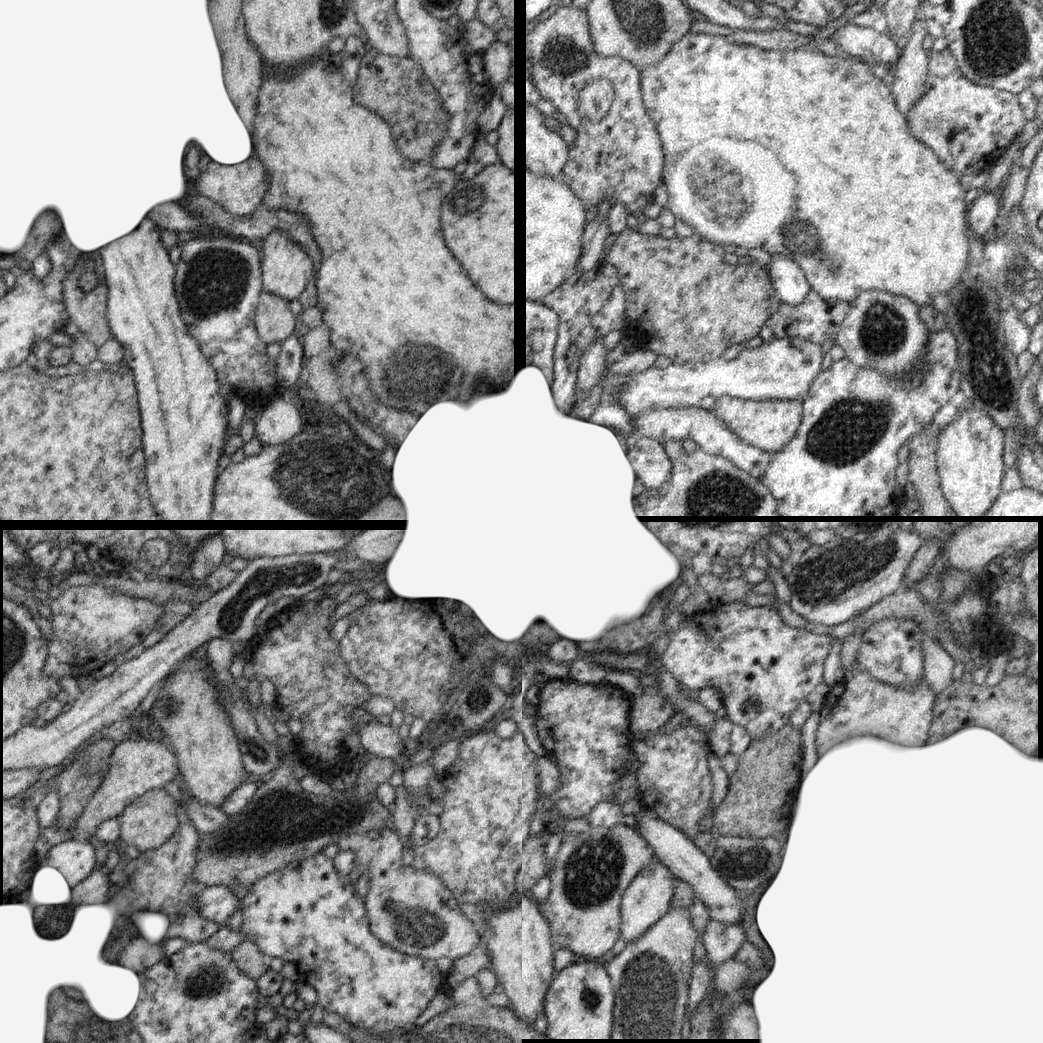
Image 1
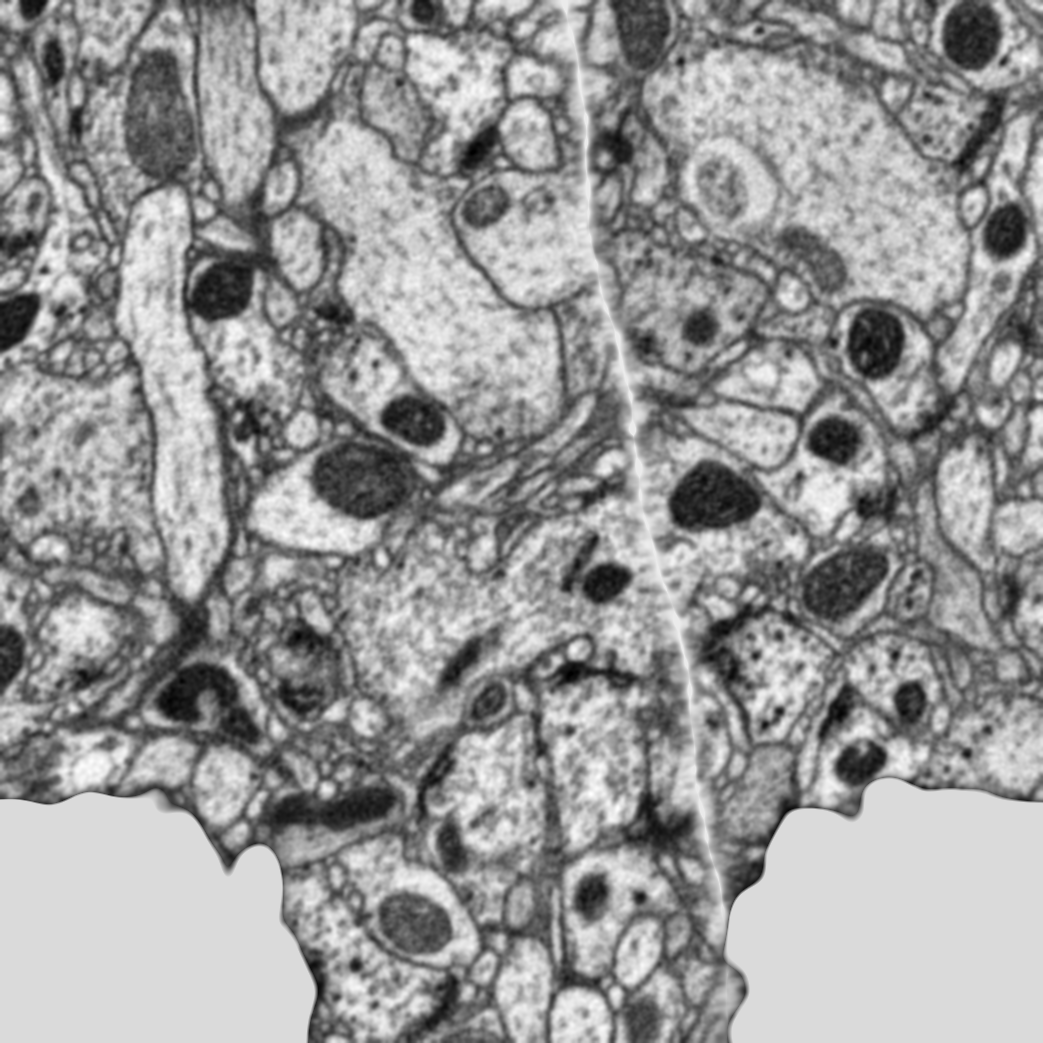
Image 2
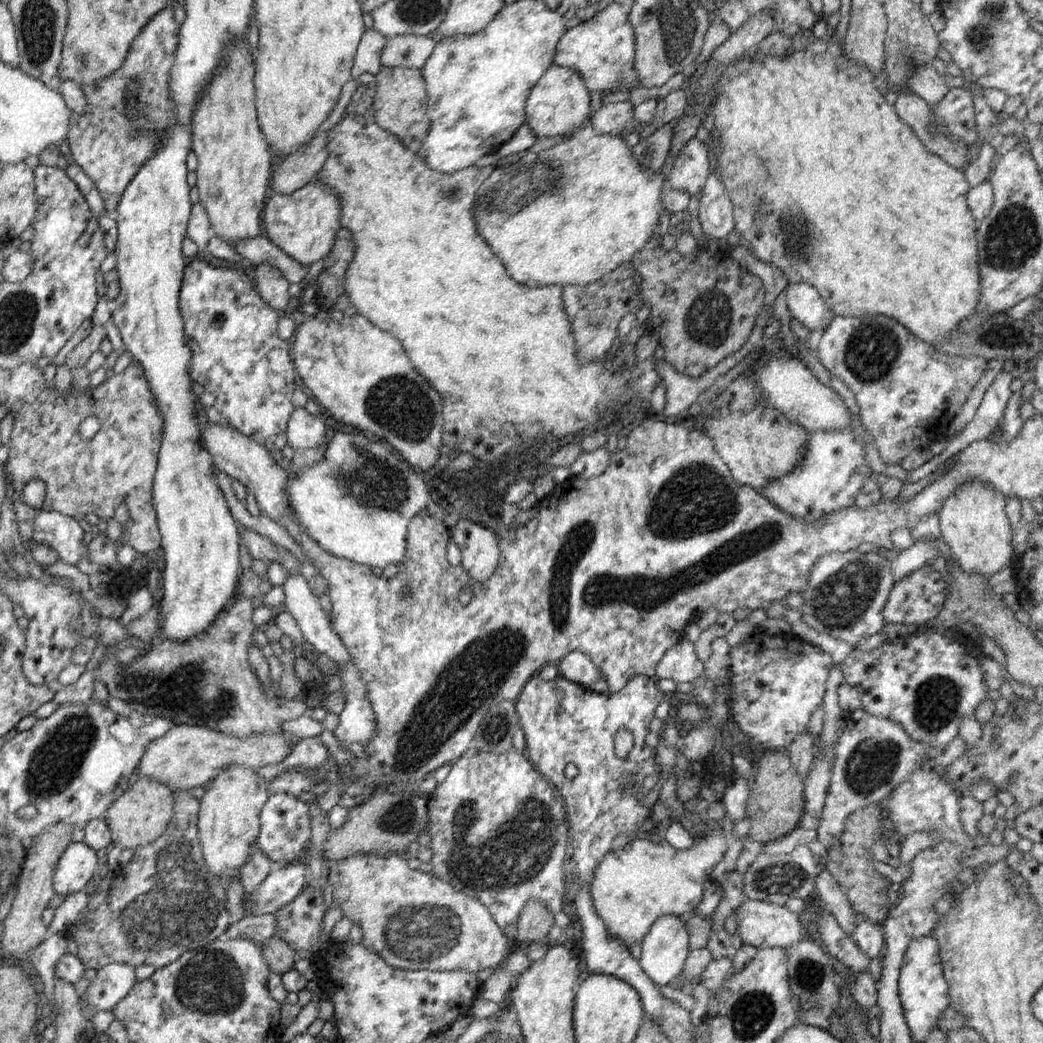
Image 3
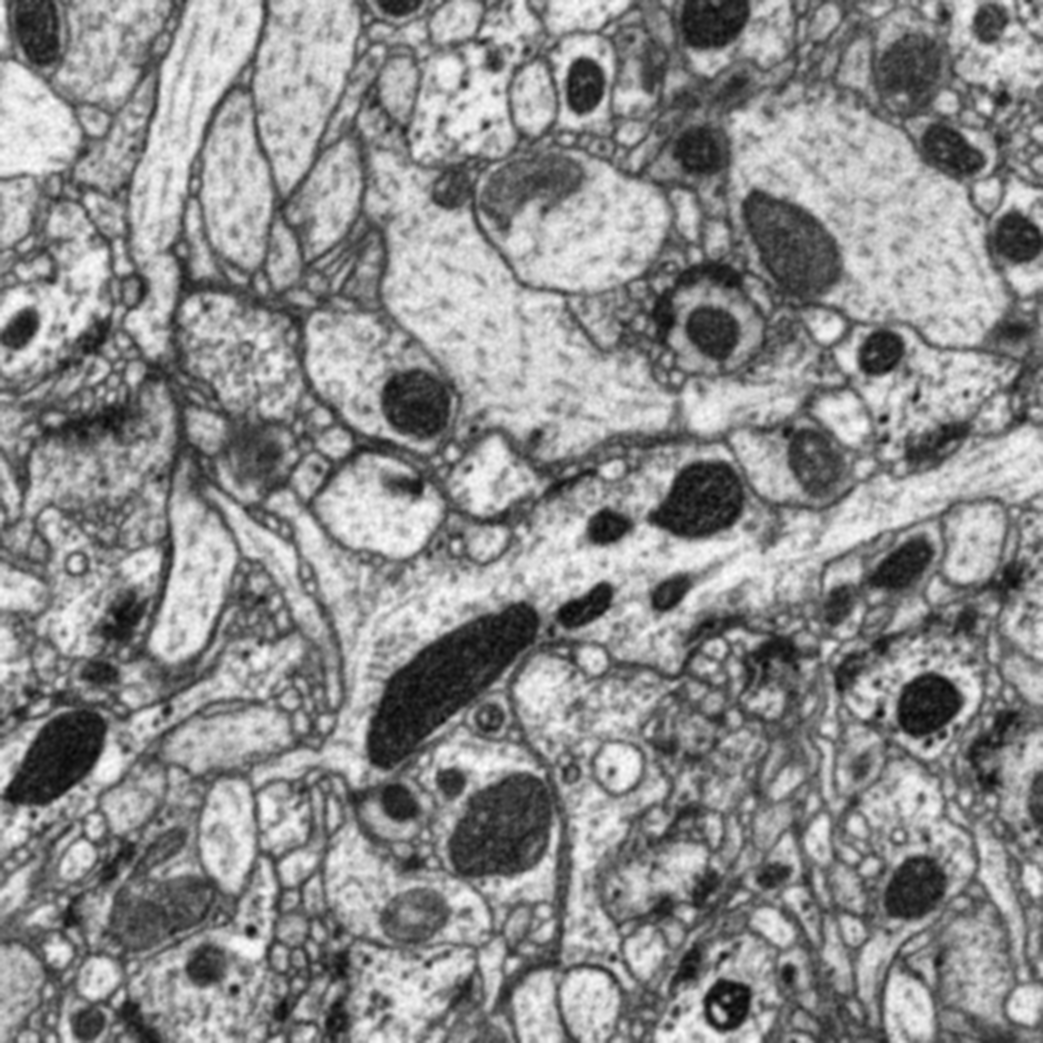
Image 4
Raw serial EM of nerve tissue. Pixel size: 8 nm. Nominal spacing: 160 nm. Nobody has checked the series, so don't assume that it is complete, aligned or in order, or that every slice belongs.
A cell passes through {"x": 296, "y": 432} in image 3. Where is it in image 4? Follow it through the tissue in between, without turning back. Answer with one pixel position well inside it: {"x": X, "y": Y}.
{"x": 337, "y": 443}

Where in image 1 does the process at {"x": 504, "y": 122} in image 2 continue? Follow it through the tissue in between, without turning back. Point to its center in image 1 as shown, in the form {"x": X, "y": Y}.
{"x": 532, "y": 144}

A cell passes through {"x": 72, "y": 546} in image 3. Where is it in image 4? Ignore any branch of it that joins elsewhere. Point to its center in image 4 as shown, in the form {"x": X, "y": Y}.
{"x": 86, "y": 610}

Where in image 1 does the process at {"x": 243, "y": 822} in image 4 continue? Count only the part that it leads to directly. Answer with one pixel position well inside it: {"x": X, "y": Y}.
{"x": 186, "y": 709}

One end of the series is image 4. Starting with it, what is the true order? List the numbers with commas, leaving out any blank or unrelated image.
4, 3, 2, 1

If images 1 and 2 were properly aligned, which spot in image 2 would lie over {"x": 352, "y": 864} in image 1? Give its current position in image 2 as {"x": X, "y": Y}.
{"x": 354, "y": 863}

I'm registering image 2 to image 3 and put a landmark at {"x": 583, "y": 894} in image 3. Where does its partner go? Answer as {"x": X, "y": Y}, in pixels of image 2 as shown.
{"x": 564, "y": 898}

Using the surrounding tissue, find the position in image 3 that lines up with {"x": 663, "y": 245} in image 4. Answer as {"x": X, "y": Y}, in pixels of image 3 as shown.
{"x": 681, "y": 226}

